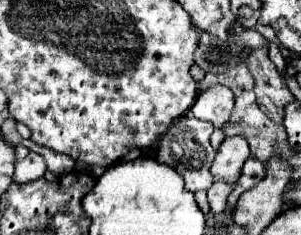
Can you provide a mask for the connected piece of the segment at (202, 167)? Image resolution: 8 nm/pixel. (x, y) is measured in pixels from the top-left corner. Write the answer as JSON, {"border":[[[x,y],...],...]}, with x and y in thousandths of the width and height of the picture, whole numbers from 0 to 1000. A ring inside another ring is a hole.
{"border":[[[631,485],[578,511],[558,545],[558,562],[532,587],[532,621],[525,621],[525,689],[558,689],[558,706],[578,706],[585,732],[598,732],[598,749],[611,757],[625,809],[691,809],[711,783],[711,757],[698,740],[698,706],[704,681],[718,664],[711,630],[698,621],[698,570],[711,562],[711,536],[698,519],[658,511]]]}

